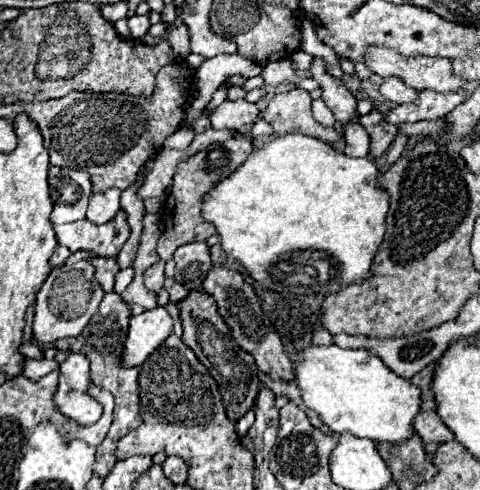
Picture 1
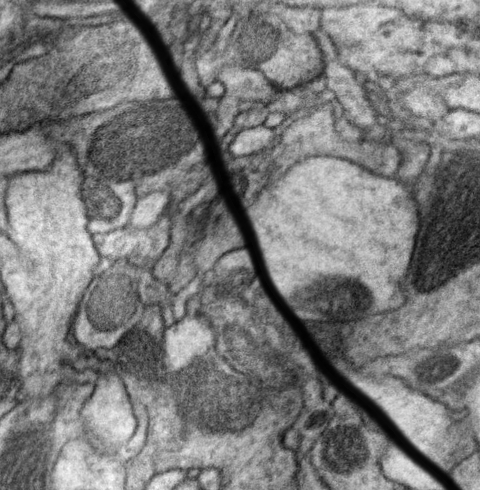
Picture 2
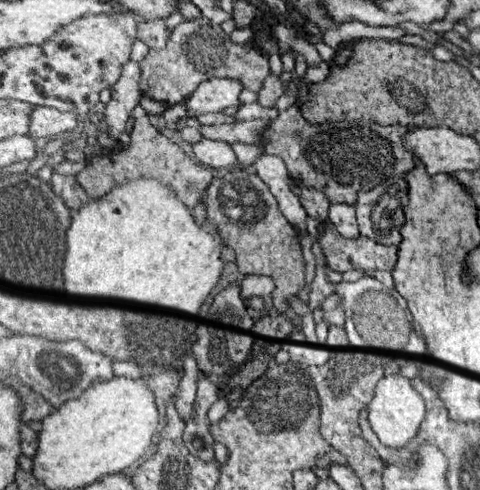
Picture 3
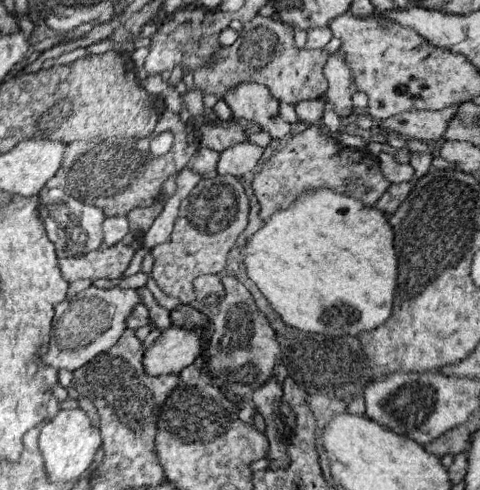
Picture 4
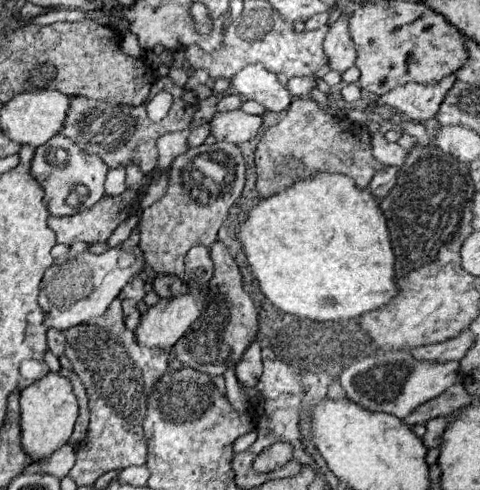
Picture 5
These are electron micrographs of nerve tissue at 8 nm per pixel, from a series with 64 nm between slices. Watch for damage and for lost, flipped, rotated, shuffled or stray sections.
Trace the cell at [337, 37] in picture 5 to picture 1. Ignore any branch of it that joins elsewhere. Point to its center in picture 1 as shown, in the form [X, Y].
[343, 105]

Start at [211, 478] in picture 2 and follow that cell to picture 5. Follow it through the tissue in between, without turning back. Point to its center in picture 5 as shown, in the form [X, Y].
[137, 476]

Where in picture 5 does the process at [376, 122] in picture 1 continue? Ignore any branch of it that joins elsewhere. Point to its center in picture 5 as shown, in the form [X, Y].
[386, 180]

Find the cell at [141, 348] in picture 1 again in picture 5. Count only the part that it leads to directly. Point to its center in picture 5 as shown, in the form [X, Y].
[161, 327]

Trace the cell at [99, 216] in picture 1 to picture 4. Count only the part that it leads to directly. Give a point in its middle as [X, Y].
[115, 227]

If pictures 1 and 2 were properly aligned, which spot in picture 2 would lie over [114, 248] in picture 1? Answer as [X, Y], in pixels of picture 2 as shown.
[151, 259]

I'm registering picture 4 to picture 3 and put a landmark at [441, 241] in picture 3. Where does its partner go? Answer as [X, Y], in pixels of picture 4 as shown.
[15, 255]

